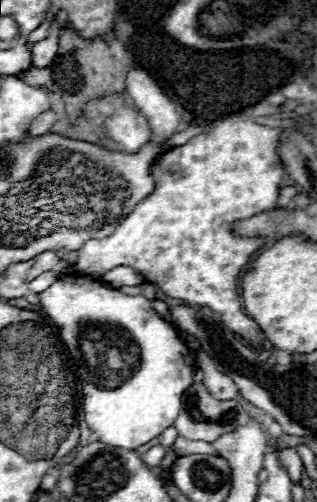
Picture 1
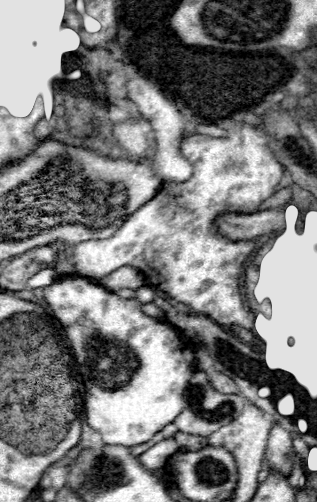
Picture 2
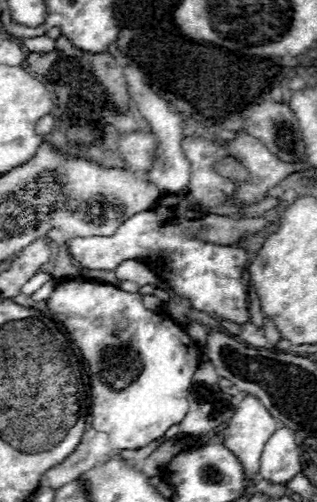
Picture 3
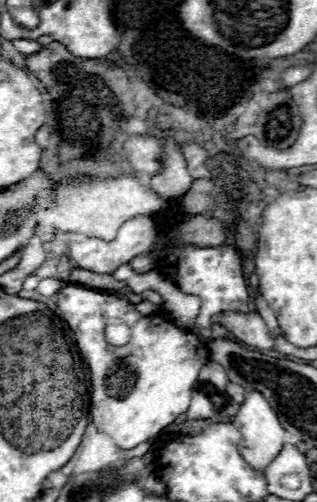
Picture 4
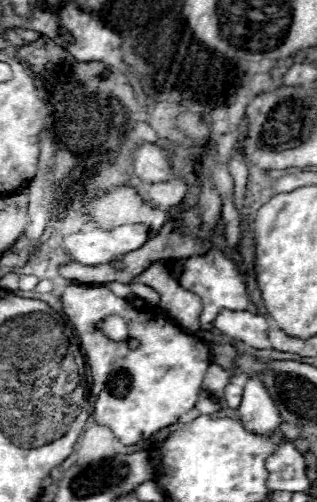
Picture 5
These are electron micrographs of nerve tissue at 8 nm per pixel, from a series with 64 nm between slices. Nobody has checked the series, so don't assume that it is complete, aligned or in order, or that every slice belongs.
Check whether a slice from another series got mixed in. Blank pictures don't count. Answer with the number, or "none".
none

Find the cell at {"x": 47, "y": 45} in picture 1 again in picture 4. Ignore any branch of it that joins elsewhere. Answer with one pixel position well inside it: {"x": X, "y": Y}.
{"x": 26, "y": 47}

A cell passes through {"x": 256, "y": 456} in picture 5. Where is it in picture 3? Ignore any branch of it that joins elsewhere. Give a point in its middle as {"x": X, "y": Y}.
{"x": 209, "y": 477}

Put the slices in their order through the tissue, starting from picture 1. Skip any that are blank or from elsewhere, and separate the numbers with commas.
1, 2, 3, 4, 5

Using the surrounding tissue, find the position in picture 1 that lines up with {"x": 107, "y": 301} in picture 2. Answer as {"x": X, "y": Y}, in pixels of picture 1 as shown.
{"x": 109, "y": 298}

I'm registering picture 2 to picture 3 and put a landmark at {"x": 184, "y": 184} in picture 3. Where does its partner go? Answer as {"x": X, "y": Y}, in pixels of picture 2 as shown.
{"x": 186, "y": 181}

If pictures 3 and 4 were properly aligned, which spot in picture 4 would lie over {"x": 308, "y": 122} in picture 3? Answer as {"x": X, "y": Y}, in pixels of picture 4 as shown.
{"x": 303, "y": 116}

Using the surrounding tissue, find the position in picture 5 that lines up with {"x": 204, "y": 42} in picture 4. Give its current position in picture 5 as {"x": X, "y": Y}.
{"x": 202, "y": 44}

